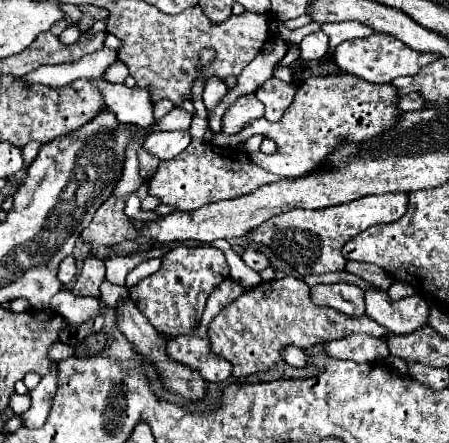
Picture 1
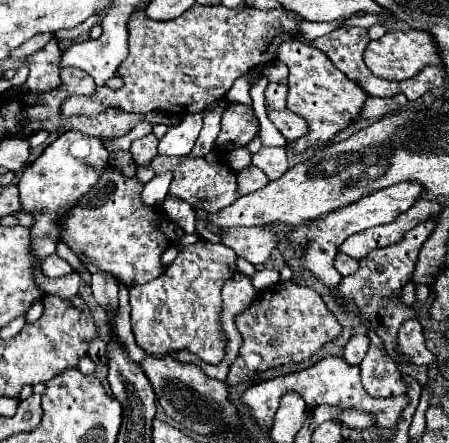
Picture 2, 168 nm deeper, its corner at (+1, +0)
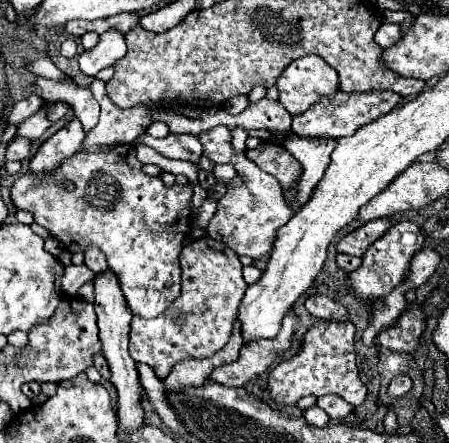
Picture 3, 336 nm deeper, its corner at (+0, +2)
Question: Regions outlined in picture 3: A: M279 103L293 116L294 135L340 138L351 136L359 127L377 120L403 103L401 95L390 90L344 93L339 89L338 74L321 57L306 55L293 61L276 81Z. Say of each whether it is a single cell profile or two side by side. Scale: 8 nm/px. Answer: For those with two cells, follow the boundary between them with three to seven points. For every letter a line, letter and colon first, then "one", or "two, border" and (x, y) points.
A: two, border (339, 89), (332, 94), (321, 96), (301, 114), (293, 116)

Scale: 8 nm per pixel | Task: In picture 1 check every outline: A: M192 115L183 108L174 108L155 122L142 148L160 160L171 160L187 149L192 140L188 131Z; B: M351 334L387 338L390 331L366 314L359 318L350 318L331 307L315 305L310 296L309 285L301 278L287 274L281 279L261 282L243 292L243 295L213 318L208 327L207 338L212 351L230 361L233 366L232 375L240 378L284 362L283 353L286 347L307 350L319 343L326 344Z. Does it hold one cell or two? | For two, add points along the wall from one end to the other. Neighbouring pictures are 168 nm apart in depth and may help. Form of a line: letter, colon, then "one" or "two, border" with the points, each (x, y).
A: two, border (187, 130), (170, 130), (153, 131)
B: one

